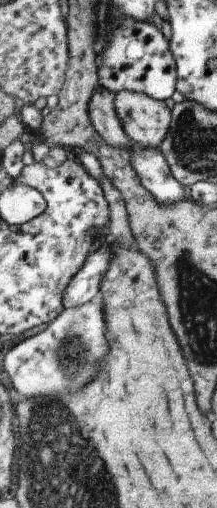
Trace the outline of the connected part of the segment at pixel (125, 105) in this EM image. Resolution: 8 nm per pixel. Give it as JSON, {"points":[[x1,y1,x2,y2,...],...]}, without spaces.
{"points":[[117,93,115,107,128,136,142,148,161,146,171,132,173,110,146,93]]}

